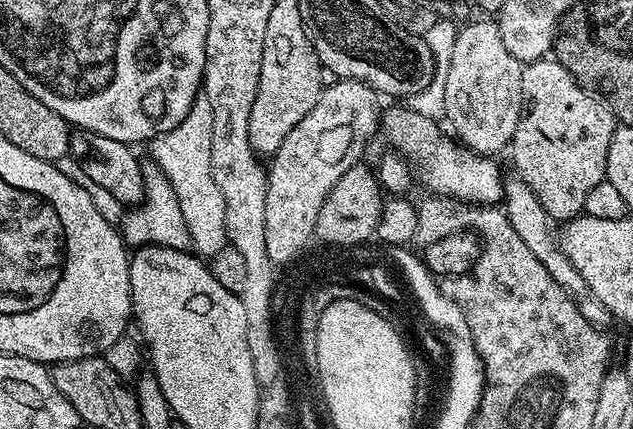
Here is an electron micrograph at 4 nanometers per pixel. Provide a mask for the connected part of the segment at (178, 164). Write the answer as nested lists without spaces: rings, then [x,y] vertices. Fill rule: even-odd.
[[[199,94],[192,102],[184,122],[164,135],[157,136],[149,145],[153,163],[172,182],[172,190],[176,190],[176,198],[180,202],[180,212],[184,214],[184,226],[188,226],[190,243],[199,257],[209,258],[228,246],[226,227],[224,226],[224,194],[220,194],[220,186],[216,186],[216,178],[212,174],[212,102],[204,94]]]

